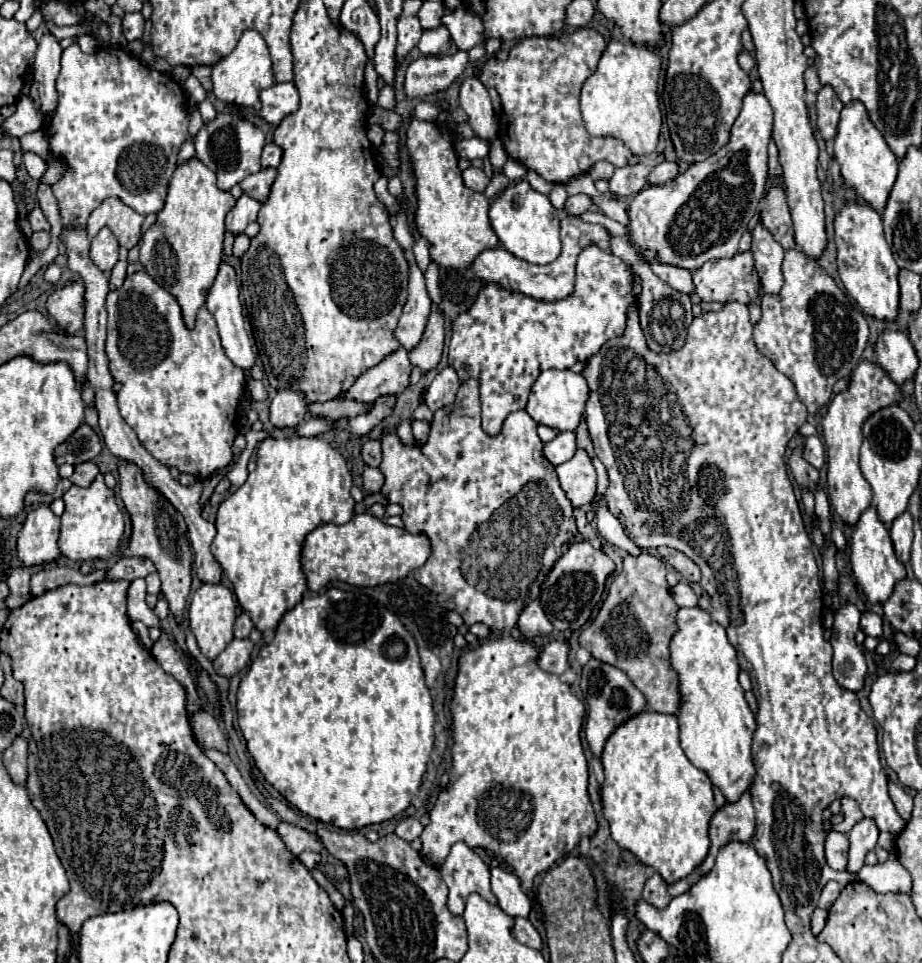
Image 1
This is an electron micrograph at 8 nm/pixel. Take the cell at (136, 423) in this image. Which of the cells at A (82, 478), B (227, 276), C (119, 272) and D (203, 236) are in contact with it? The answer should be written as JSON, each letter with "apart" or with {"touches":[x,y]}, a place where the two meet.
{"A":"apart","B":{"touches":[222,344]},"C":{"touches":[121,285]},"D":{"touches":[176,300]}}

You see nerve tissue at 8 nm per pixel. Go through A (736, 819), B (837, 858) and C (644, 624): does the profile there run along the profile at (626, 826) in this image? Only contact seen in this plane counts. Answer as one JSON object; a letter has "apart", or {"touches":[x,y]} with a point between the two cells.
{"A":{"touches":[708,839]},"B":"apart","C":{"touches":[661,713]}}

